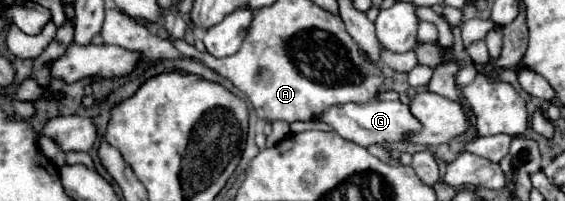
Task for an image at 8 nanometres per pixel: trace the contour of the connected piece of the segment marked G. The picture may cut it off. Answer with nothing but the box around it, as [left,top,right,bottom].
[317,98,421,146]

